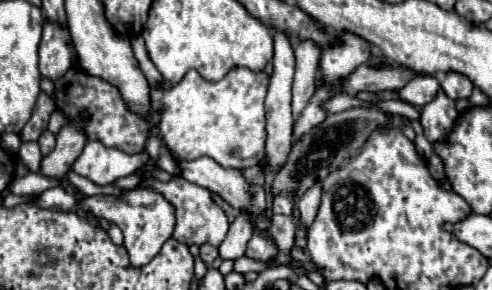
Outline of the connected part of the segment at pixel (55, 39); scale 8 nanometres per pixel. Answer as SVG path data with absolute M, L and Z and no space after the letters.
M44 24L44 34L40 42L40 74L56 82L72 66L72 46L66 28L56 28L56 24Z

